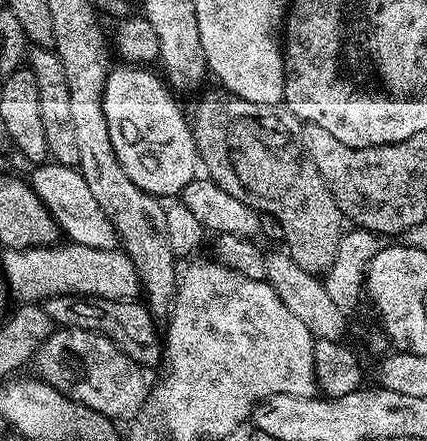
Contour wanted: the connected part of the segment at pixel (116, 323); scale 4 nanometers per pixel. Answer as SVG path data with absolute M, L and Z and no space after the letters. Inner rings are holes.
M68 292L45 301L43 308L54 326L95 331L115 342L132 361L136 361L142 367L150 367L149 365L155 364L157 360L162 360L163 341L159 335L157 338L157 321L140 300L116 301Z

